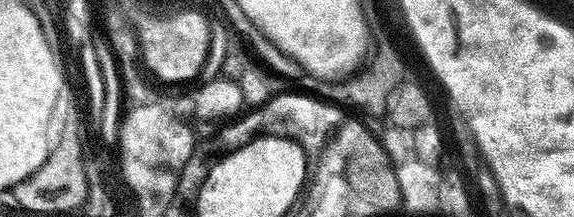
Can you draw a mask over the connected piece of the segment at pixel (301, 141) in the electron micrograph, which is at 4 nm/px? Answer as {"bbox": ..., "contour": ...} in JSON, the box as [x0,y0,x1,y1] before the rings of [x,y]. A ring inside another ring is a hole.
{"bbox":[220,90,343,154],"contour":[[[284,90],[277,93],[264,105],[255,107],[247,111],[250,113],[243,113],[238,119],[225,123],[221,127],[223,129],[220,136],[226,140],[227,147],[235,150],[262,133],[263,135],[285,137],[292,140],[302,146],[306,154],[320,153],[336,129],[343,123],[343,109],[337,104],[326,101],[314,94],[308,96],[288,91]]]}

